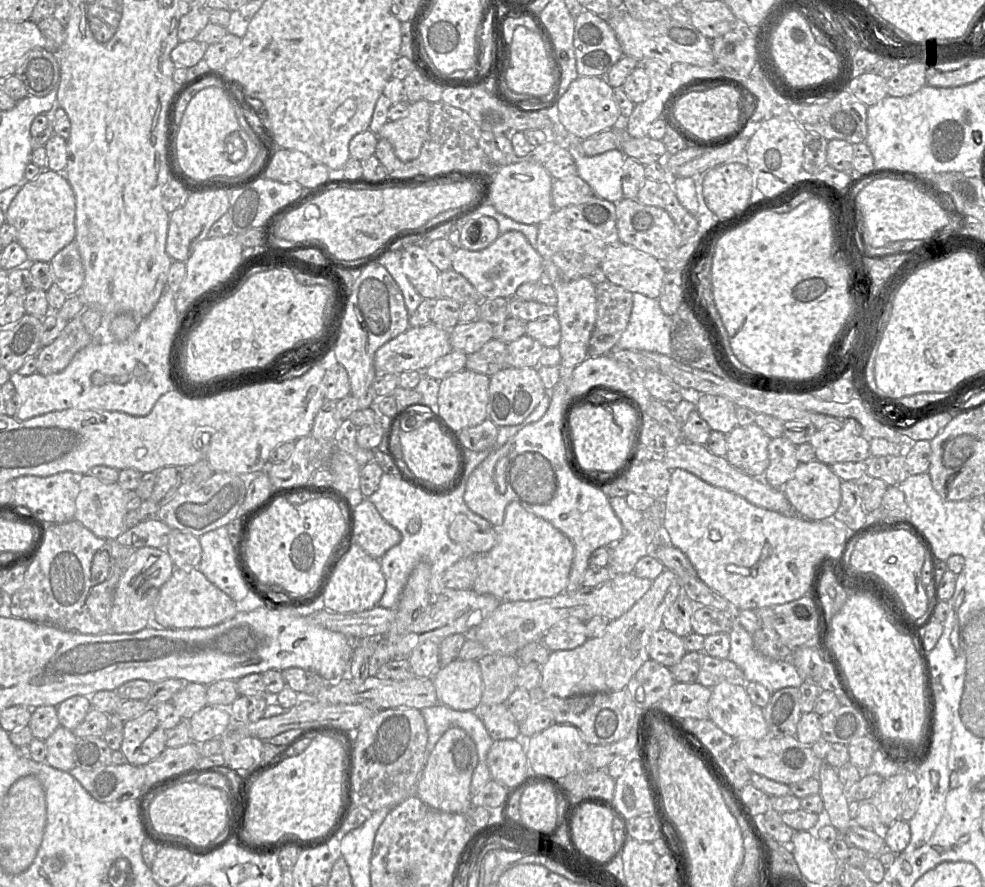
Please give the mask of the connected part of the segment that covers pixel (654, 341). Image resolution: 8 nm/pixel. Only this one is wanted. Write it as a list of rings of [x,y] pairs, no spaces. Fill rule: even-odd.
[[[632,295],[632,311],[616,348],[671,355],[672,318],[665,314],[657,298]]]

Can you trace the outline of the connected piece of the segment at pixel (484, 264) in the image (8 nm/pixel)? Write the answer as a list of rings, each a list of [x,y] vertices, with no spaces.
[[[508,231],[488,247],[471,251],[455,247],[452,269],[463,275],[477,290],[482,299],[509,298],[525,282],[540,282],[544,279],[544,261],[535,247],[519,231]]]

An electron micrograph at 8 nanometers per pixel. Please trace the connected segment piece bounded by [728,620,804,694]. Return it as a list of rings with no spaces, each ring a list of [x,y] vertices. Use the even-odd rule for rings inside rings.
[[[732,620],[729,636],[728,659],[743,671],[747,682],[758,682],[772,694],[786,687],[799,688],[804,682],[804,677],[791,660],[772,660],[759,653],[754,646],[752,634],[738,621]]]

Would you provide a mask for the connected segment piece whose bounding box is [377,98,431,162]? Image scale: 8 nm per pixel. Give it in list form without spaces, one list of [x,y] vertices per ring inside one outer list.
[[[422,98],[410,103],[404,117],[396,121],[387,121],[377,135],[392,144],[399,160],[414,160],[428,136],[430,115],[431,102]]]

